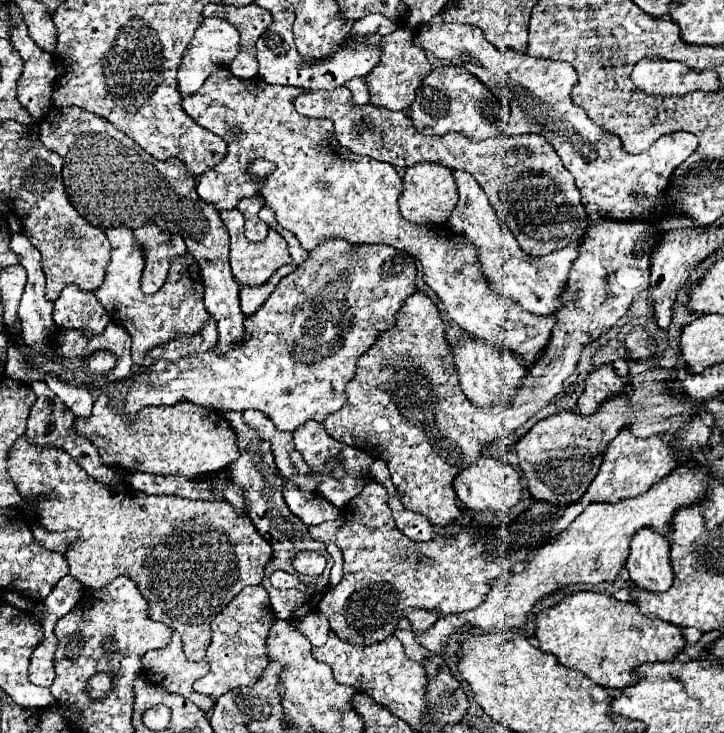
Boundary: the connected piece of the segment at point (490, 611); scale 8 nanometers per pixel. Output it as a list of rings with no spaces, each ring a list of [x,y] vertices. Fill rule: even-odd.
[[[678,465],[667,478],[653,484],[651,490],[647,490],[645,494],[639,494],[635,498],[625,498],[617,504],[599,502],[587,506],[585,512],[579,514],[567,530],[563,530],[553,542],[545,544],[533,556],[527,568],[505,572],[503,576],[493,580],[491,592],[487,594],[485,602],[479,608],[469,610],[465,614],[441,616],[425,634],[415,636],[417,642],[435,654],[443,654],[443,646],[449,634],[457,632],[461,626],[475,626],[481,628],[483,632],[521,628],[535,600],[571,582],[583,582],[583,584],[613,582],[629,556],[629,540],[639,528],[649,526],[659,534],[667,534],[673,512],[681,506],[701,500],[705,492],[707,492],[707,476],[703,474],[703,470]]]

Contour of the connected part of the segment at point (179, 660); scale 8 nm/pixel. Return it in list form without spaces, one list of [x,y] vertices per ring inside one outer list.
[[[173,632],[171,642],[161,650],[151,650],[143,658],[143,676],[151,684],[159,684],[167,692],[175,692],[185,696],[187,700],[193,700],[203,712],[209,712],[213,708],[213,698],[199,694],[193,690],[193,682],[201,676],[205,676],[209,664],[207,660],[201,662],[189,662],[181,648],[181,636]]]

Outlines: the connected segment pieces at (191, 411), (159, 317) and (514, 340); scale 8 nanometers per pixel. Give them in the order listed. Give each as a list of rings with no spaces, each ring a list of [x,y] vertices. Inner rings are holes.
[[[99,398],[93,403],[91,416],[77,416],[73,422],[73,432],[77,436],[85,436],[91,440],[101,456],[101,462],[105,466],[117,468],[119,472],[147,472],[151,476],[187,476],[195,478],[203,472],[215,472],[237,460],[239,448],[237,448],[237,438],[233,428],[229,428],[229,422],[219,414],[209,408],[183,402],[175,406],[159,406],[159,408],[143,408],[137,414],[137,420],[133,424],[125,424],[117,414],[113,414],[107,406],[99,404]]]
[[[109,228],[105,230],[105,234],[111,242],[111,262],[107,266],[105,284],[95,290],[95,296],[111,314],[111,320],[131,334],[133,338],[131,356],[133,362],[139,366],[149,350],[175,338],[181,332],[183,334],[199,332],[205,320],[209,318],[209,312],[203,306],[203,284],[199,278],[199,268],[197,264],[185,264],[185,256],[175,258],[165,284],[153,296],[147,296],[143,294],[139,284],[143,272],[143,252],[135,244],[133,230]]]
[[[219,70],[205,80],[205,84],[195,92],[195,96],[183,96],[183,110],[199,126],[221,136],[227,144],[227,154],[221,160],[221,164],[215,164],[213,168],[209,168],[209,172],[203,172],[197,178],[199,196],[209,204],[215,204],[219,210],[233,210],[243,196],[261,196],[265,206],[275,212],[277,222],[285,230],[293,232],[307,252],[315,248],[317,242],[321,242],[323,238],[333,236],[341,236],[353,244],[387,244],[409,252],[421,262],[427,286],[439,296],[451,320],[455,320],[471,336],[479,336],[495,346],[501,346],[503,350],[525,356],[528,367],[531,366],[529,362],[533,362],[541,354],[549,340],[551,328],[555,324],[553,318],[525,312],[513,300],[493,292],[481,276],[483,272],[477,264],[475,248],[463,236],[453,234],[449,226],[411,224],[403,220],[397,206],[397,198],[403,186],[395,166],[389,166],[387,162],[377,162],[369,156],[357,156],[355,152],[343,148],[335,136],[331,120],[307,118],[297,114],[293,108],[293,98],[299,92],[301,90],[295,86],[271,86],[261,82],[259,78],[237,80],[229,70]],[[259,158],[275,164],[275,170],[269,176],[265,176],[265,180],[259,180],[253,174],[249,174],[249,164]]]

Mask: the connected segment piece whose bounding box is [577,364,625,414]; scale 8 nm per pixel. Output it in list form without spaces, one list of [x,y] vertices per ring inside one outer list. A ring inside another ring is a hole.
[[[601,364],[595,368],[583,384],[583,394],[577,400],[577,408],[581,414],[591,414],[597,410],[597,406],[613,394],[619,394],[625,386],[625,378],[617,374],[617,370],[609,364]]]

